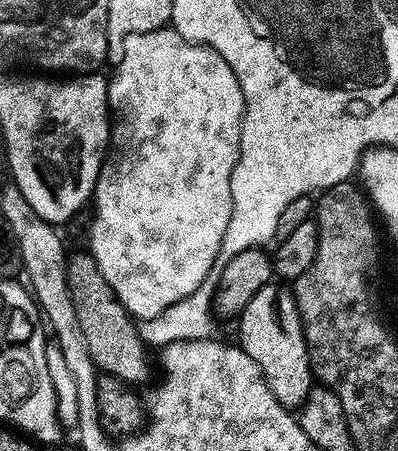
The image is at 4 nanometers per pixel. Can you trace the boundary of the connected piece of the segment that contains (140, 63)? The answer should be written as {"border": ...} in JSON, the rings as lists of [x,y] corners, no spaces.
{"border":[[[173,28],[154,30],[153,32],[137,32],[123,41],[123,59],[121,64],[113,67],[107,83],[107,108],[111,116],[111,140],[109,156],[104,157],[103,167],[97,176],[97,184],[93,195],[95,206],[95,223],[91,226],[91,246],[89,253],[95,258],[109,287],[119,298],[121,304],[135,320],[154,320],[165,311],[185,302],[196,288],[208,281],[211,265],[217,262],[219,245],[223,243],[225,228],[229,228],[231,215],[231,177],[233,168],[239,159],[239,129],[243,127],[243,93],[241,84],[237,84],[237,76],[221,60],[217,52],[208,46],[185,40]]]}

